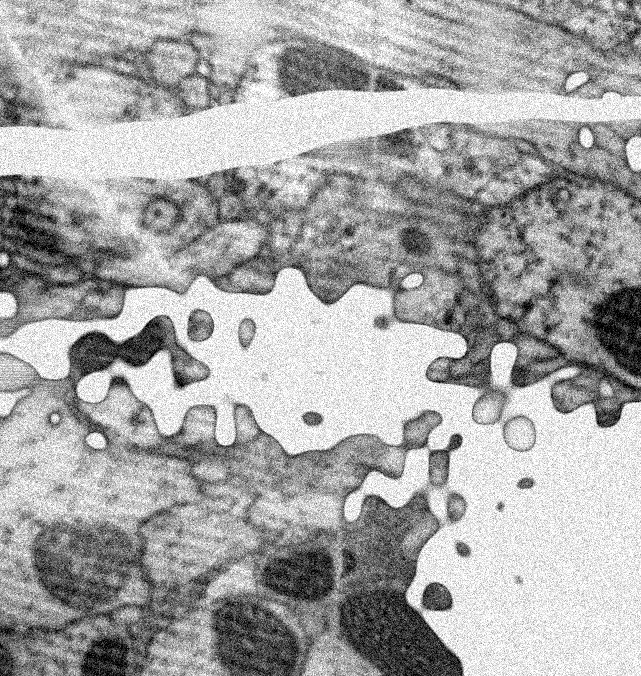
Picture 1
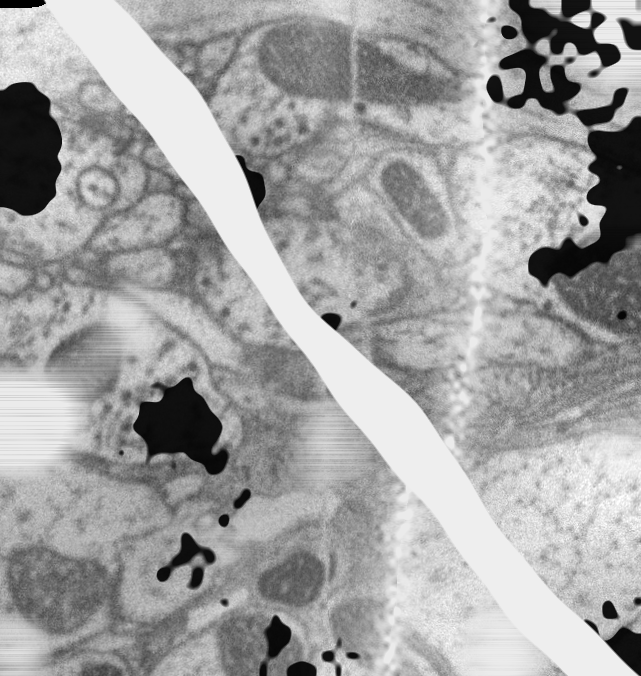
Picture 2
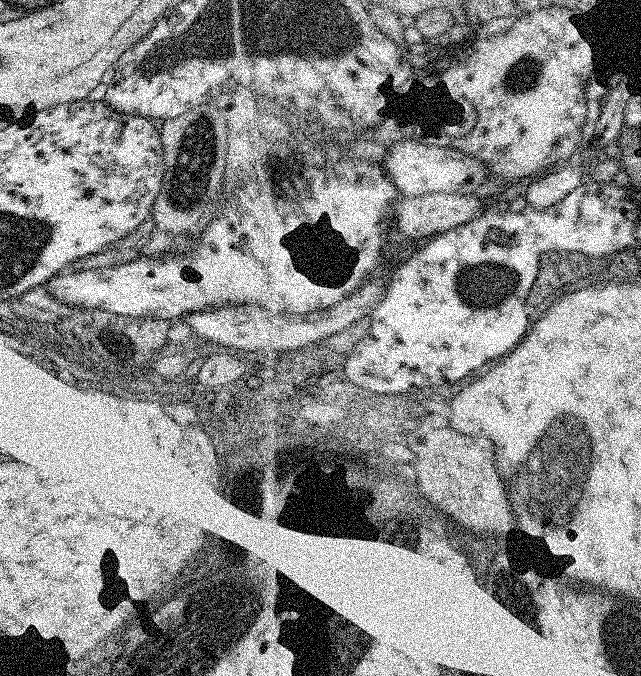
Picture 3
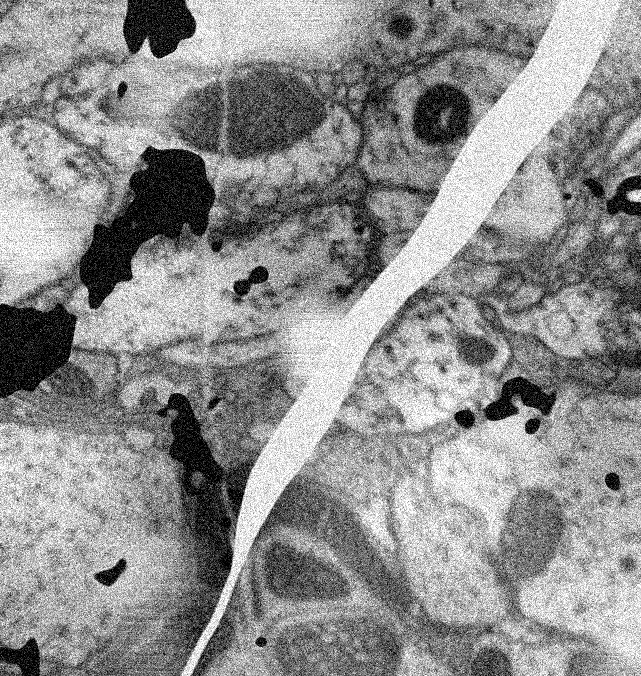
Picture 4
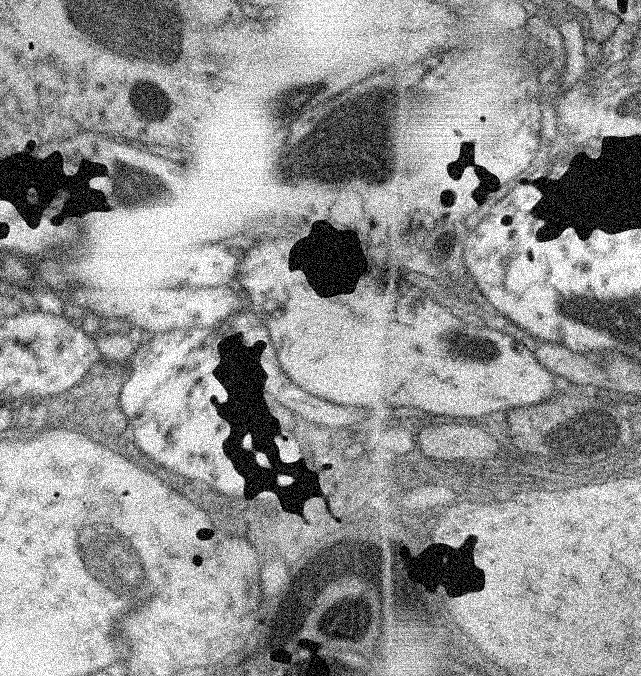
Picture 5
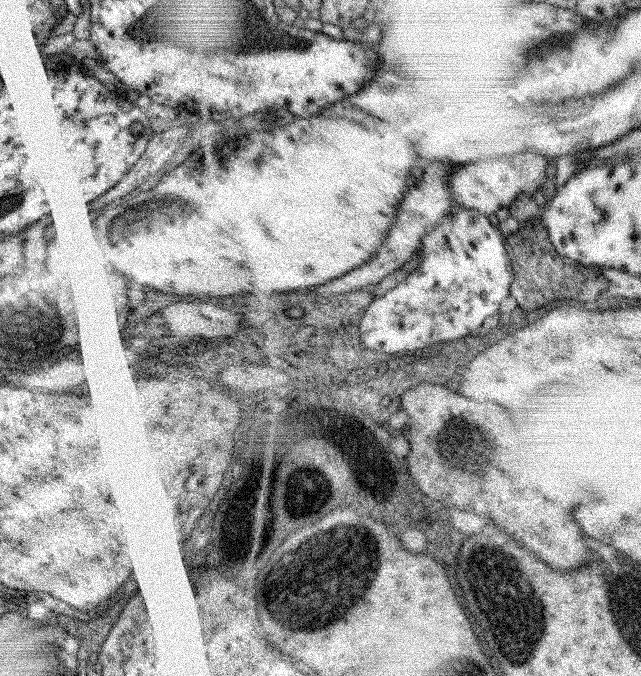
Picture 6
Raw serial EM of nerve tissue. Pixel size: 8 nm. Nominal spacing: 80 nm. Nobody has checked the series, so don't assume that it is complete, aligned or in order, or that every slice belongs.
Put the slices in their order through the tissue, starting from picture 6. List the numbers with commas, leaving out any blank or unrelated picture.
6, 5, 4, 3, 2, 1

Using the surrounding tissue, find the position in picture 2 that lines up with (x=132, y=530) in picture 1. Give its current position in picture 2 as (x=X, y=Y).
(x=117, y=557)

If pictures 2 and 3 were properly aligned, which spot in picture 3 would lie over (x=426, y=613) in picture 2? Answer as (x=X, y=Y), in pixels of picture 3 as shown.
(x=142, y=569)

